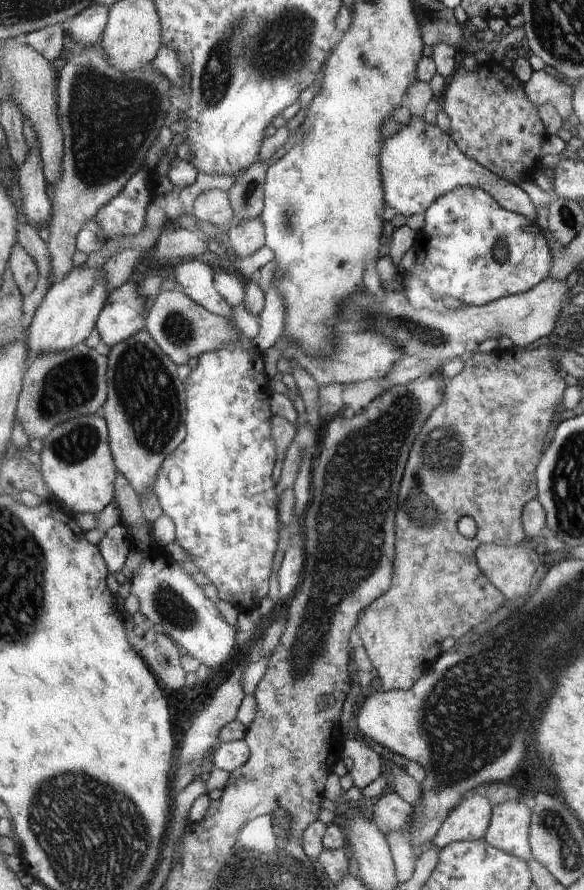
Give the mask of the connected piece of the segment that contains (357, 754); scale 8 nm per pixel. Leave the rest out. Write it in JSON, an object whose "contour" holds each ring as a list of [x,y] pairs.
{"contour":[[[345,736],[343,741],[342,757],[352,760],[352,768],[348,771],[353,786],[361,791],[376,778],[385,774],[384,762],[376,752],[368,746],[356,741],[353,736]]]}

